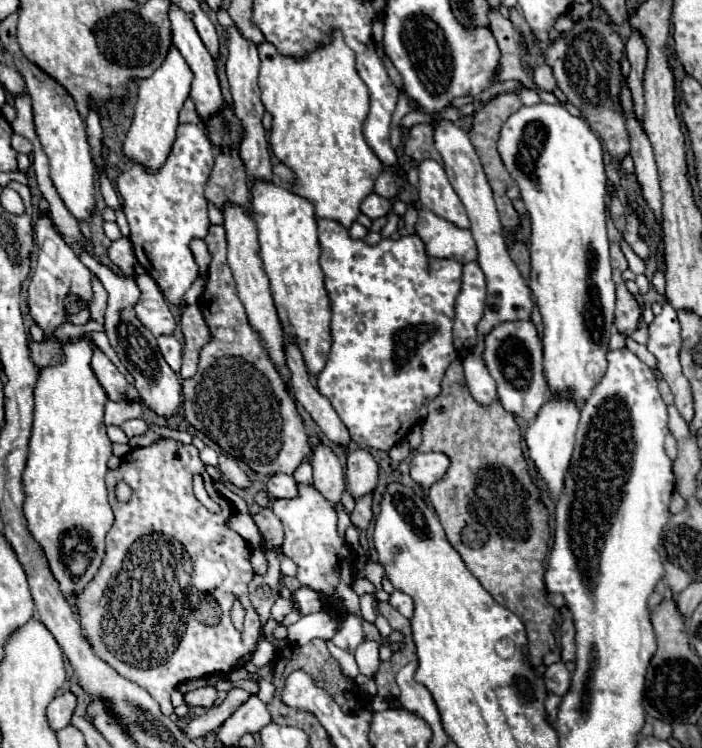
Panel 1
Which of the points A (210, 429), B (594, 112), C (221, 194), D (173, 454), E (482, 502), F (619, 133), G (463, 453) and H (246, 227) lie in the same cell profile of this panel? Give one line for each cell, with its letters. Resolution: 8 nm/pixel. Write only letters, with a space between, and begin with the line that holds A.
A
B F
C
D
E G
H

